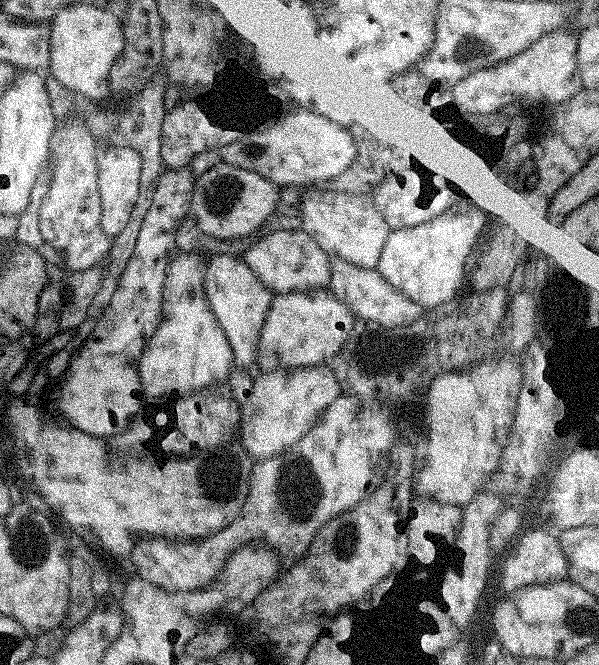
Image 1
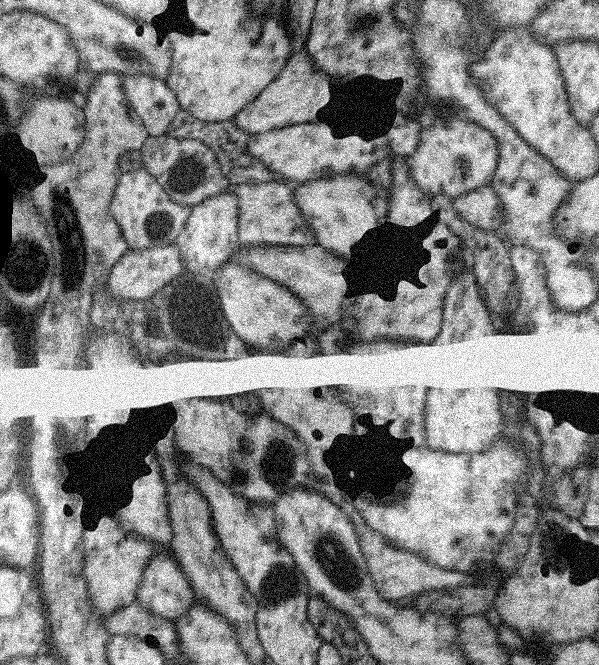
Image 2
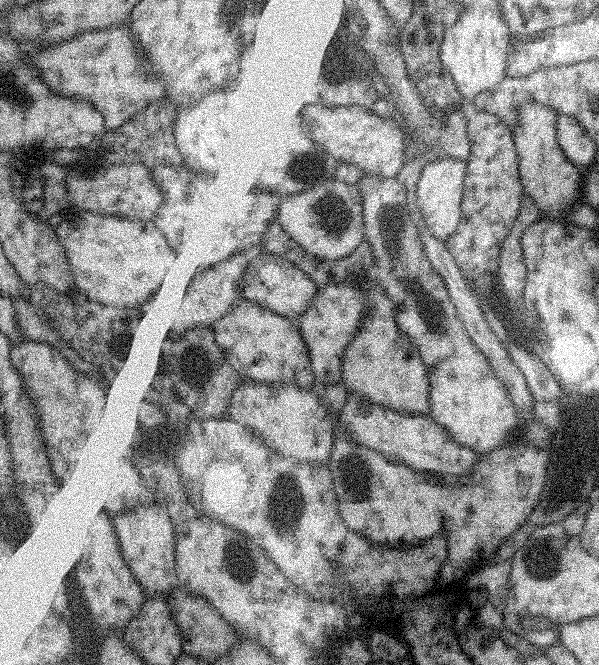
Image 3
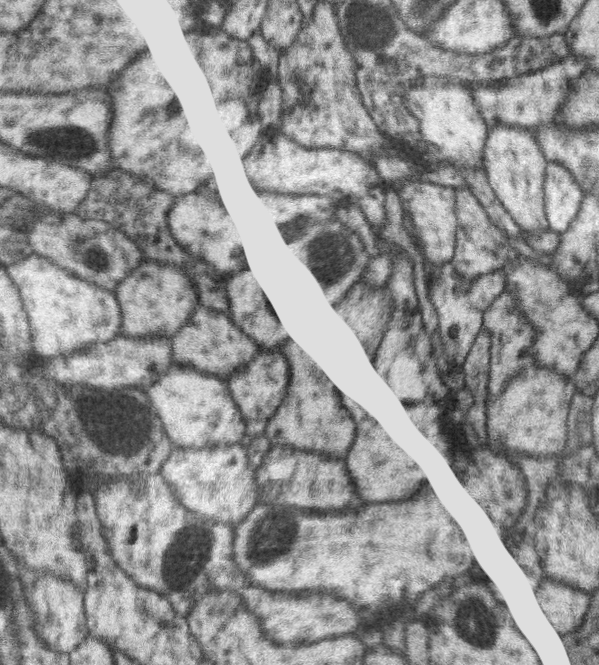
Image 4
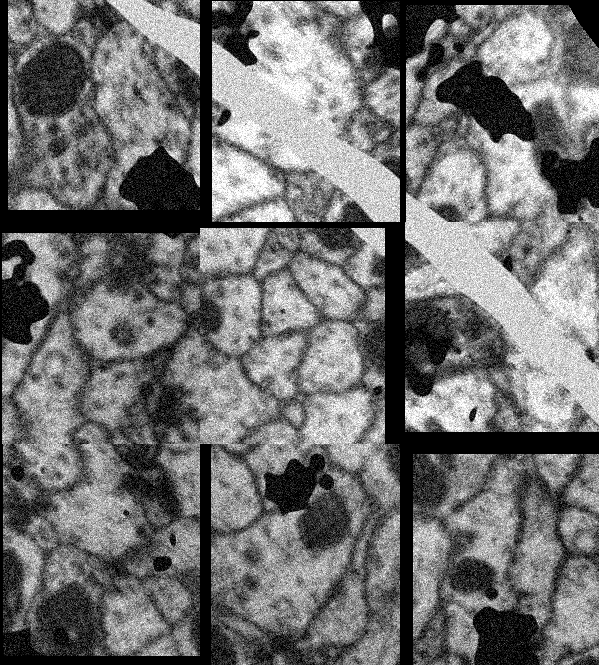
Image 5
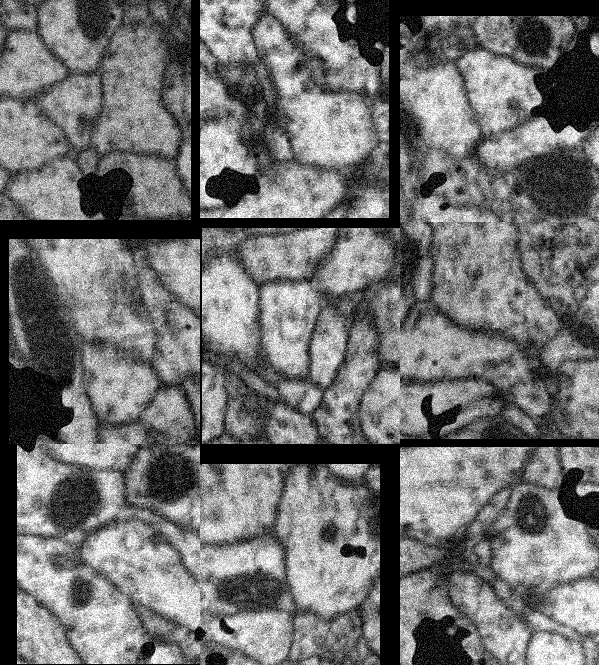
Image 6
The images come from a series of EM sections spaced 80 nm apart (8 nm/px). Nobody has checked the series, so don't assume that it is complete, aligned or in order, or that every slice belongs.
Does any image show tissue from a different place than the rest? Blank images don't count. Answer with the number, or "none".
none

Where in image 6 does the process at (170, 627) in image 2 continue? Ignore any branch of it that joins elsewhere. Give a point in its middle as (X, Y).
(120, 442)

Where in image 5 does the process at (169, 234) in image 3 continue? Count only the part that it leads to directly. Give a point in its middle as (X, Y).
(326, 287)

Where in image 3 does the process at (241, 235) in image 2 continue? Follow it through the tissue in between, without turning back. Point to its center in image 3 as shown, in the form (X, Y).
(272, 283)

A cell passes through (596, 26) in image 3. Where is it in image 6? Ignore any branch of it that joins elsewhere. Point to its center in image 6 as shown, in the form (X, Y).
(288, 257)

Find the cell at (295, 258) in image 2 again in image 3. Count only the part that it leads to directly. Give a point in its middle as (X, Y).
(338, 312)

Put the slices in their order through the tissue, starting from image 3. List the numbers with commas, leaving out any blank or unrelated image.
3, 1, 4, 6, 5, 2

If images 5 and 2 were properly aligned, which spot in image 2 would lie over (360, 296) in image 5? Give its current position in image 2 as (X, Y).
(190, 238)

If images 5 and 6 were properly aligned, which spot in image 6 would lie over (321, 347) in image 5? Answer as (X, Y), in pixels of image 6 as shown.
(18, 124)

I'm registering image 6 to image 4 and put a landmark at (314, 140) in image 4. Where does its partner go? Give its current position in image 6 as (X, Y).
(476, 311)

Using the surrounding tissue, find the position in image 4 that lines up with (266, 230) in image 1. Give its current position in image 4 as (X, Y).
(238, 320)

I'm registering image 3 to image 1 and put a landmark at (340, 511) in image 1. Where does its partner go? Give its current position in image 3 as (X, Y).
(243, 535)

